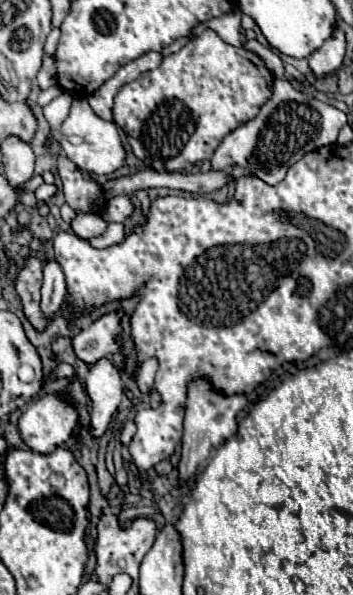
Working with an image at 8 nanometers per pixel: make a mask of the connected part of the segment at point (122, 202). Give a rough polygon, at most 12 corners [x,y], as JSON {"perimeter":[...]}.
{"perimeter":[[114,196],[100,216],[124,222],[134,214],[130,196]]}

